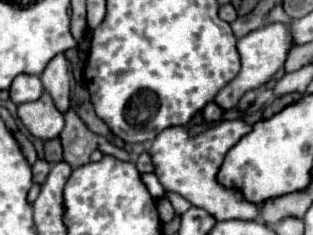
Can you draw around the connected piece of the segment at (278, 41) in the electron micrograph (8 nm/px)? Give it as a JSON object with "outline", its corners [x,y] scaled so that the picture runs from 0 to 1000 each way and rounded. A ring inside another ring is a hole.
{"outline":[[[879,94],[879,102],[853,102],[847,119],[827,119],[827,128],[808,128],[802,145],[776,153],[764,179],[757,179],[757,213],[770,230],[770,298],[764,315],[687,409],[687,443],[712,468],[738,468],[764,443],[770,409],[789,391],[789,383],[808,383],[808,374],[827,374],[840,366],[847,349],[859,349],[891,289],[904,289],[911,272],[911,247],[923,230],[923,213],[936,204],[936,153],[923,136],[923,119],[898,94]]]}

